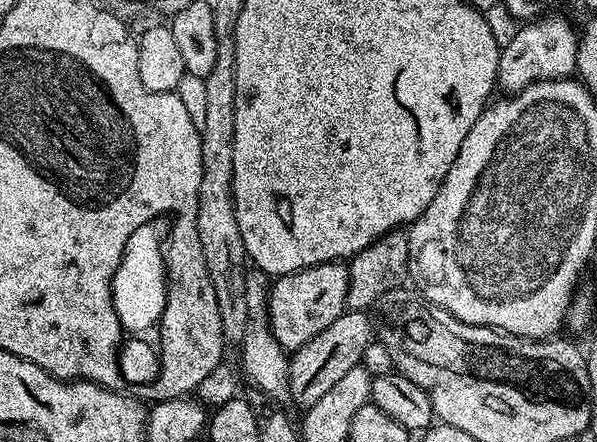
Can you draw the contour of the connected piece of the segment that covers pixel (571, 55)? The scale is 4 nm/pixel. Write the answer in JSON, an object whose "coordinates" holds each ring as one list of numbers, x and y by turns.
{"coordinates":[[537,17,528,20,517,29,514,40,502,47,500,52,500,67,496,73,499,89,504,92,524,90,534,82,543,81,545,78,567,78,576,68,576,47,578,45,577,31,572,31,572,26,564,18]]}

